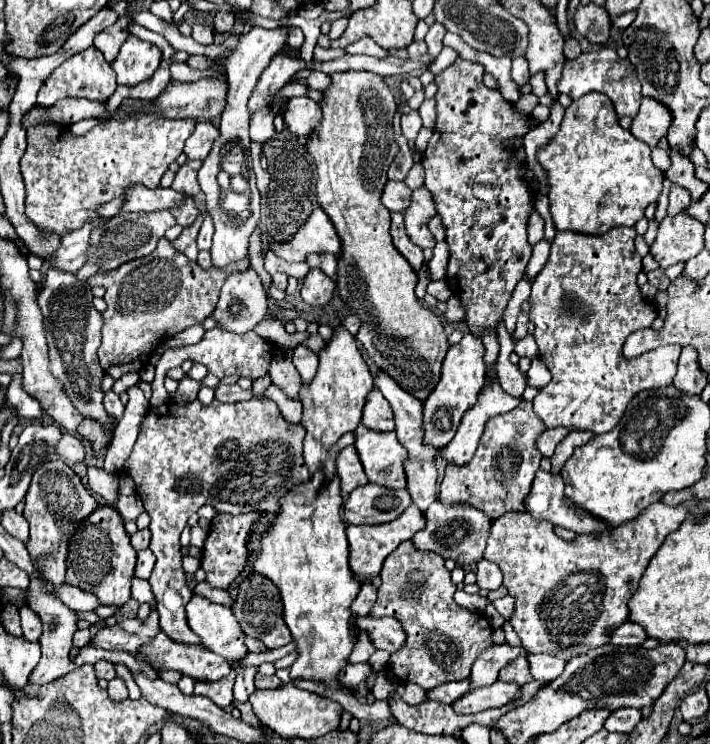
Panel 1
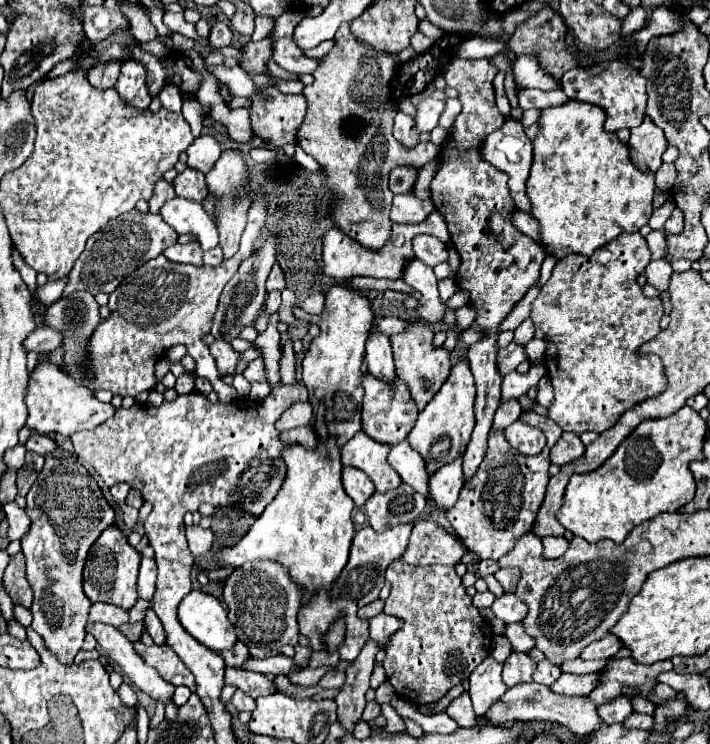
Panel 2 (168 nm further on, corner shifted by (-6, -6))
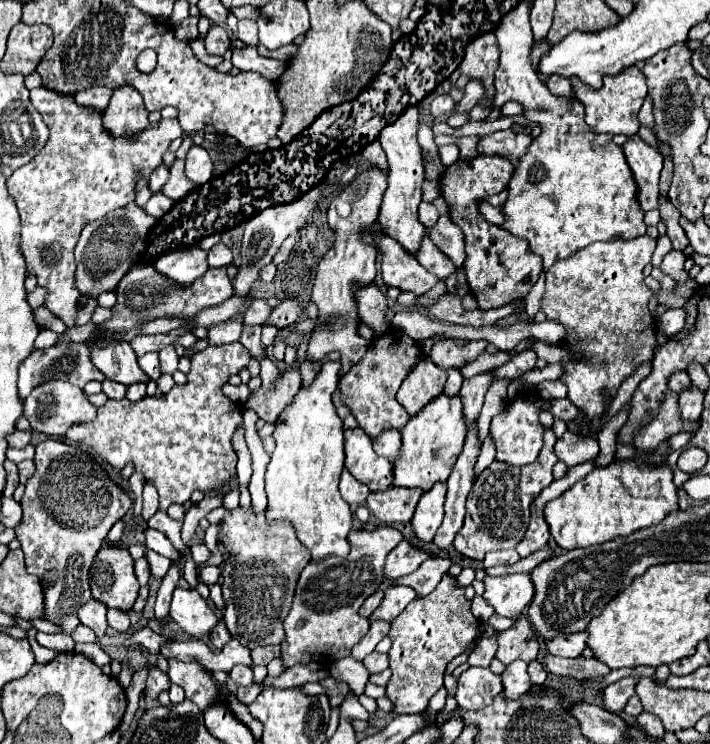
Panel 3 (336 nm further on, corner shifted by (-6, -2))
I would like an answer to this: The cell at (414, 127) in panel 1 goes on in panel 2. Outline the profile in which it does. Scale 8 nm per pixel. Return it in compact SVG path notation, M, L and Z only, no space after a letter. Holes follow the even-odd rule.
M426 98L418 104L418 114L416 114L416 128L418 132L432 132L438 126L438 118L444 110L444 102Z

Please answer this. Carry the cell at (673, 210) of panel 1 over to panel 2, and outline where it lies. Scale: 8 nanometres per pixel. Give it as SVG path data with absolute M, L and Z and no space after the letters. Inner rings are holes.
M674 208L674 210L672 210L672 214L670 214L670 218L668 218L668 220L666 220L666 224L664 224L664 232L666 232L666 234L676 236L676 234L680 234L680 232L682 232L682 228L684 228L684 218L682 218L680 210L678 210L678 208Z

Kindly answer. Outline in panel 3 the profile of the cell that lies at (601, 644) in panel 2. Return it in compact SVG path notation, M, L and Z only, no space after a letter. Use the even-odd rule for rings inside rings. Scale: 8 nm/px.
M576 632L568 636L556 636L554 640L546 640L546 650L554 656L562 658L578 658L586 646L588 632Z

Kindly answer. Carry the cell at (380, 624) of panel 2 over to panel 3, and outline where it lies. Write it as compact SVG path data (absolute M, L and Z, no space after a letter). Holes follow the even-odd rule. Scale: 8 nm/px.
M392 586L384 592L384 600L382 604L376 608L376 612L372 612L372 616L368 618L372 620L388 620L392 622L396 616L400 616L406 606L416 598L416 592L410 586Z

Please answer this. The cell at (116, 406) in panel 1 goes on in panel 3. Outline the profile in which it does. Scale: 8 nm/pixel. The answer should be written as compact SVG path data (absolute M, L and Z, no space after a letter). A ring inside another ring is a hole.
M48 380L36 386L30 396L24 400L24 416L30 420L32 430L50 434L50 436L64 436L66 430L74 424L86 424L96 418L96 406L88 400L82 388L68 384L66 380Z

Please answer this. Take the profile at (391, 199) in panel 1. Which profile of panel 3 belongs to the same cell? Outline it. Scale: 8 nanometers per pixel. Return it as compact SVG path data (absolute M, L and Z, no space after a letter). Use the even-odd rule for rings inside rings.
M420 202L420 222L426 226L426 228L432 228L436 222L438 222L438 210L434 208L432 202Z

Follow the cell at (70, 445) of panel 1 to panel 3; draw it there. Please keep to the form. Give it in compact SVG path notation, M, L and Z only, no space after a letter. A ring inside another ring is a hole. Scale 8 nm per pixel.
M14 432L10 438L8 438L8 442L12 444L12 448L16 446L16 448L24 448L24 446L28 446L30 442L32 442L32 432Z

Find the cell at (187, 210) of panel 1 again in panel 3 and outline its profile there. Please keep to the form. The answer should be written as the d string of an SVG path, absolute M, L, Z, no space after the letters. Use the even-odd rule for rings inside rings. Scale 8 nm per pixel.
M162 164L162 166L158 166L152 174L150 174L150 190L152 190L152 194L156 194L156 192L160 192L160 188L164 186L164 182L168 182L168 168Z

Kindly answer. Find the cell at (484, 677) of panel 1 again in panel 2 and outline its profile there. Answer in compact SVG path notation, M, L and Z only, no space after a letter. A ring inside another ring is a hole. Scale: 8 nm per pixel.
M488 656L482 664L478 664L470 674L470 698L474 704L474 712L484 716L494 702L504 696L504 682L502 682L502 664Z

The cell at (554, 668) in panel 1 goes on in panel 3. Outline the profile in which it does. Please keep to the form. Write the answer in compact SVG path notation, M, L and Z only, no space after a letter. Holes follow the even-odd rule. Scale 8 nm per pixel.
M534 660L534 662L530 662L530 664L528 664L528 674L530 674L532 684L544 684L544 682L546 682L546 678L548 678L546 668L544 668L538 660Z

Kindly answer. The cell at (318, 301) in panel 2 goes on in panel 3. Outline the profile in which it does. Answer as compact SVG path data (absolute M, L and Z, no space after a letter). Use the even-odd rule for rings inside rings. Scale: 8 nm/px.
M288 298L288 300L282 300L282 304L272 310L272 316L268 318L266 324L274 324L278 328L286 328L286 326L294 324L300 318L302 312L304 312L304 304L298 302L298 300L290 300Z

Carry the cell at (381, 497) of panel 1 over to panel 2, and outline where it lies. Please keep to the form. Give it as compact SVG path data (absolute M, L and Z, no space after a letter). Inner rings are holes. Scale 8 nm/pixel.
M400 484L398 488L380 494L374 492L366 506L364 512L368 516L370 526L376 532L384 532L396 524L402 522L414 522L426 506L426 498L420 496L414 488L408 488L408 484Z

